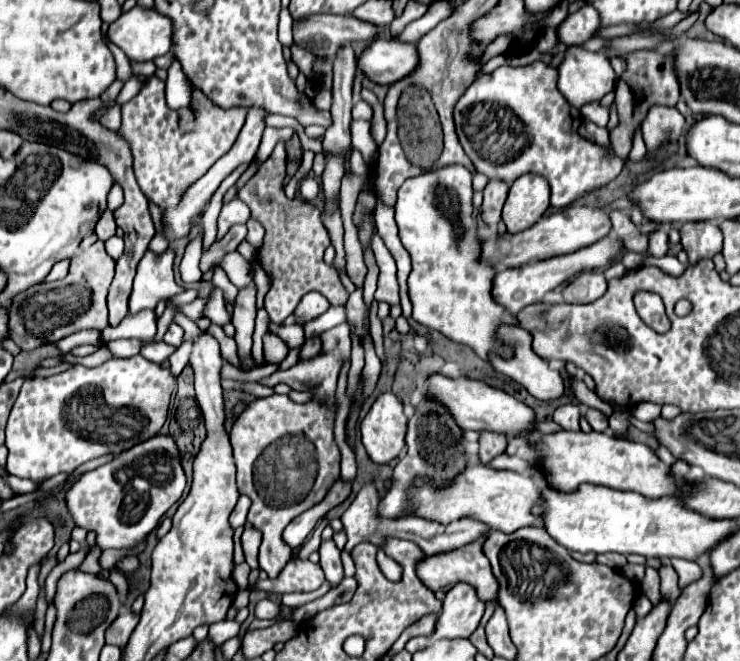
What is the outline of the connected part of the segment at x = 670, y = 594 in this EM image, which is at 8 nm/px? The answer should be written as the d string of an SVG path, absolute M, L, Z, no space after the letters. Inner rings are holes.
M671 565L661 567L658 572L661 578L660 591L664 598L674 605L681 595L678 587L678 575Z

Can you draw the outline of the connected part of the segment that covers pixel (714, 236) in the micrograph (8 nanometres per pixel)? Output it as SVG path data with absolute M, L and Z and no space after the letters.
M716 221L684 223L680 227L682 247L688 253L688 265L696 265L702 259L712 259L722 251L722 231Z

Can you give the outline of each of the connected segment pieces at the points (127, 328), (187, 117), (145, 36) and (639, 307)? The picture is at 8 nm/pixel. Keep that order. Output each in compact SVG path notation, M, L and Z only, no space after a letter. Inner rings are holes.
M142 311L138 315L128 315L122 319L118 327L106 327L102 331L102 341L112 339L140 339L154 343L156 339L156 323L154 323L154 311Z
M190 107L178 109L178 121L180 121L182 131L192 131L196 127L196 117L194 117L194 111Z
M136 5L134 9L130 9L128 13L122 13L118 21L114 21L108 29L108 37L112 43L116 43L128 59L132 61L150 61L150 59L156 59L160 55L166 55L170 49L172 49L172 21L158 13L154 7L152 9L146 9L146 7L140 7Z
M638 291L634 293L634 305L638 315L658 333L670 331L670 321L664 313L664 303L658 297L658 293L648 293L648 291Z

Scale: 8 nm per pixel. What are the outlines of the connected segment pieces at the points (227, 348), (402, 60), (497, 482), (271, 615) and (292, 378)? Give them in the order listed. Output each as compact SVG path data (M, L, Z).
M212 323L212 325L208 327L208 331L212 331L212 333L214 333L214 337L218 339L220 347L222 347L222 357L224 357L224 361L226 361L226 363L230 363L230 365L234 365L236 369L242 370L244 365L238 361L240 357L236 355L236 351L238 351L238 349L236 349L236 341L234 341L234 339L230 339L230 337L224 333L224 329L222 329L220 325L214 325L214 323Z
M376 39L362 53L358 67L368 79L380 85L392 85L394 81L414 73L418 67L418 49L416 45L394 39Z
M476 465L460 473L446 489L432 489L426 485L426 479L418 479L414 489L410 489L410 495L418 505L416 515L424 519L450 523L462 517L478 517L480 521L484 521L492 529L500 529L502 533L514 533L526 525L542 529L542 517L534 517L532 513L532 505L538 505L538 501L542 501L542 489L534 483L532 477L526 477L522 473Z
M262 599L262 601L256 605L254 615L256 615L258 619L278 619L280 609L282 609L280 603L274 603L274 601L270 601L270 599Z
M346 323L326 331L320 335L322 337L322 343L324 343L324 351L312 359L304 359L300 363L296 363L294 367L286 369L286 371L276 371L264 379L260 379L258 383L266 385L266 387L274 387L278 383L286 383L290 385L292 389L296 391L304 391L304 389L314 389L314 399L324 399L324 401L330 401L334 391L336 391L336 381L338 381L338 375L340 375L340 369L342 369L342 363L346 359L350 359L350 329Z

